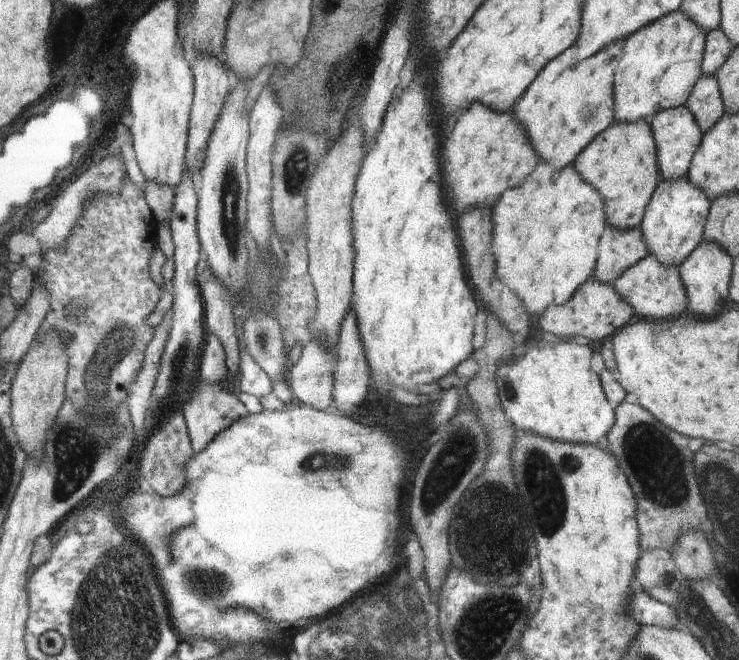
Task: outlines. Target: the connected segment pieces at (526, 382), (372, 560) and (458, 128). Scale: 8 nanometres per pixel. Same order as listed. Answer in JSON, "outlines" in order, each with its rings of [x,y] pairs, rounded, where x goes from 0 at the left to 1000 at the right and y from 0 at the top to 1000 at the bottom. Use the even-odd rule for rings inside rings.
{"outlines":[[[[731,503],[709,520],[706,539],[696,539],[681,548],[671,567],[675,602],[679,605],[686,632],[691,635],[700,655],[725,656],[754,668],[773,671],[817,671],[820,658],[831,644],[828,612],[823,612],[820,594],[815,594],[812,574],[798,561],[801,533],[793,520],[782,521],[779,514],[759,514],[747,521],[731,521]]],[[[407,614],[398,615],[398,618],[387,618],[387,621],[360,621],[356,620],[353,624],[336,627],[334,632],[330,632],[327,636],[314,642],[311,648],[303,650],[300,656],[295,658],[279,680],[271,685],[261,685],[258,695],[253,697],[252,715],[253,726],[260,736],[260,767],[263,771],[263,791],[244,803],[238,803],[233,809],[233,858],[225,861],[225,864],[217,864],[217,876],[222,876],[222,882],[217,882],[217,888],[222,888],[222,894],[227,894],[227,918],[233,918],[233,936],[231,942],[241,955],[244,955],[244,933],[246,933],[246,924],[257,915],[254,909],[258,906],[268,906],[273,912],[273,891],[276,891],[276,915],[281,921],[281,915],[287,912],[290,918],[290,927],[303,927],[309,923],[317,923],[318,920],[327,920],[344,927],[349,933],[353,933],[360,941],[365,941],[373,947],[379,948],[383,942],[401,942],[401,939],[422,939],[422,936],[436,936],[441,930],[463,921],[465,915],[470,915],[468,909],[474,909],[476,903],[482,903],[487,894],[493,894],[498,885],[503,885],[512,873],[520,873],[530,864],[530,815],[533,821],[539,821],[536,809],[539,809],[539,794],[541,794],[541,785],[539,785],[539,764],[541,764],[541,742],[544,742],[544,727],[547,727],[547,703],[549,703],[549,694],[547,694],[547,685],[541,685],[541,676],[536,670],[536,661],[530,655],[525,655],[522,645],[514,644],[493,644],[483,641],[475,630],[460,630],[457,627],[449,627],[440,623],[432,623],[424,615],[419,614]]],[[[639,158],[621,179],[598,221],[601,273],[609,311],[618,324],[650,311],[667,312],[679,291],[709,276],[731,247],[729,232],[713,198],[690,168],[673,168],[656,158]]]]}

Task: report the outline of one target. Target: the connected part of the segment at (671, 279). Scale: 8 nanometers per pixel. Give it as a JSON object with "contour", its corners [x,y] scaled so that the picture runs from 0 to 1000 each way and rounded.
{"contour":[[[878,385],[863,400],[847,409],[842,418],[828,427],[838,447],[861,471],[863,482],[886,486],[919,479],[931,461],[930,435],[926,433],[917,402],[894,398],[885,386]]]}

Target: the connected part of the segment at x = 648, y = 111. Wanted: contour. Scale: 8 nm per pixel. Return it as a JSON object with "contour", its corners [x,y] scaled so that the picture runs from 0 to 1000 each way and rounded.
{"contour":[[[917,12],[863,45],[844,64],[844,82],[831,115],[834,183],[880,183],[899,165],[928,158],[950,115],[957,48]]]}

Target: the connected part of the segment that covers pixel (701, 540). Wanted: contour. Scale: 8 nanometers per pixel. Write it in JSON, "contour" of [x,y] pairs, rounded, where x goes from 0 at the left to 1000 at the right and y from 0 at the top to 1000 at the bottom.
{"contour":[[[947,802],[926,808],[919,814],[917,830],[907,838],[912,855],[928,876],[935,880],[963,877],[969,861],[968,845],[954,808]]]}

